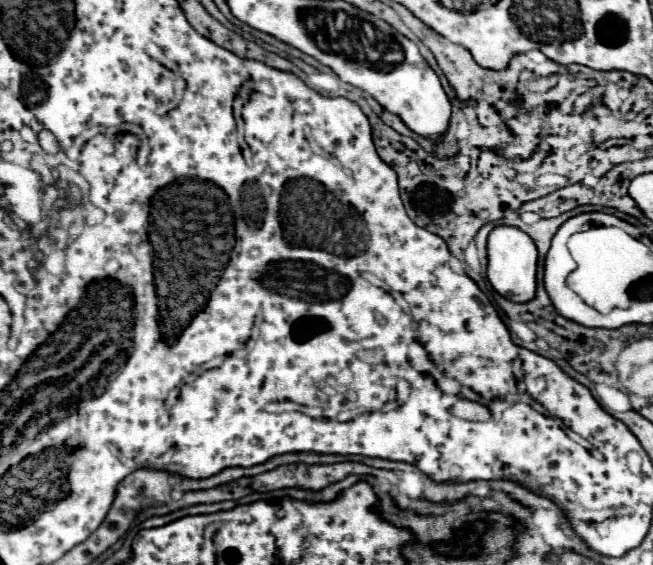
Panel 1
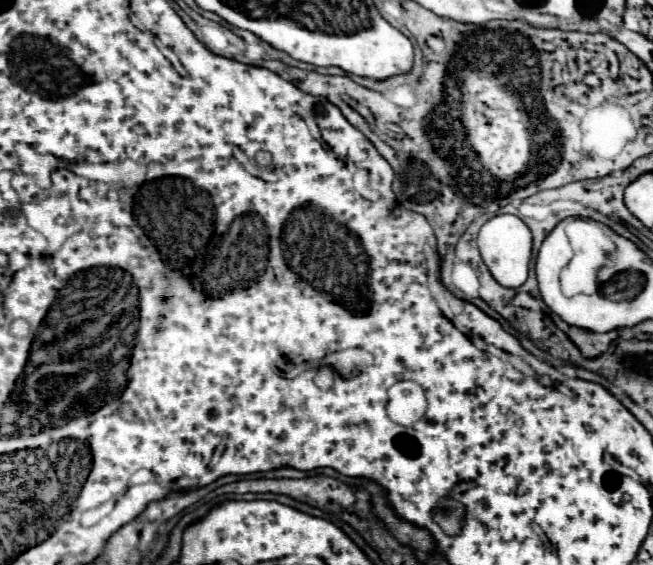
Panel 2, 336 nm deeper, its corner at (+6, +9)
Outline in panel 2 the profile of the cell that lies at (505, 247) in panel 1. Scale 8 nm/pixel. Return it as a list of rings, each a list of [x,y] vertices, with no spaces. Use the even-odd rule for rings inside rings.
[[[500,214],[490,218],[478,234],[478,248],[484,264],[488,266],[490,274],[508,288],[518,288],[528,278],[528,264],[532,258],[532,234],[530,228],[518,218],[510,214]]]

